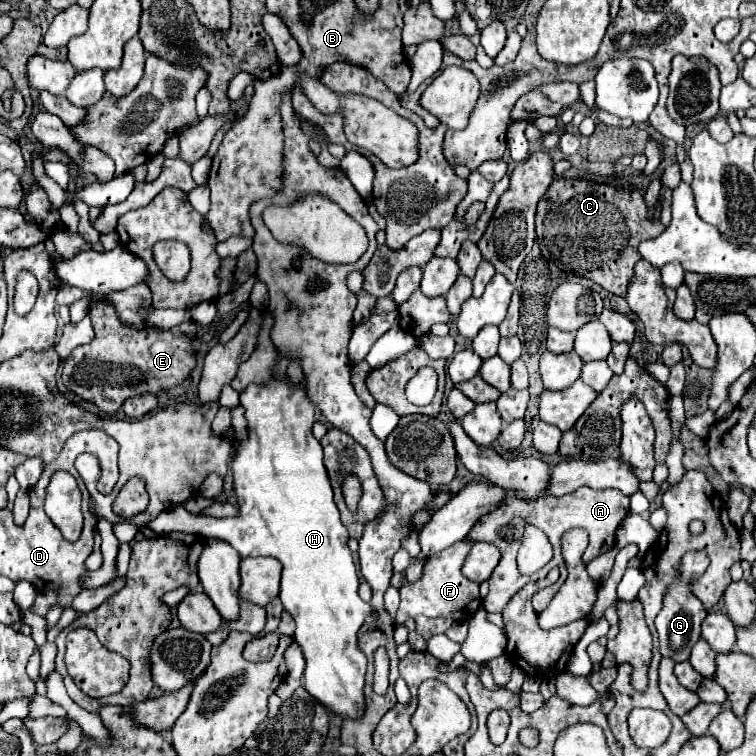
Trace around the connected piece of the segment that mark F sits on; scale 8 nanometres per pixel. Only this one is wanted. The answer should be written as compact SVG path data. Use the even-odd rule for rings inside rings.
M468 538L452 544L448 550L440 550L440 554L434 554L432 558L426 558L424 570L422 570L422 578L414 584L404 584L400 588L400 610L398 616L400 620L404 616L428 616L428 618L438 618L438 616L450 616L456 622L460 620L468 620L482 604L482 598L478 594L478 584L470 582L462 572L462 564L464 558L468 556L470 548L474 542L468 542Z

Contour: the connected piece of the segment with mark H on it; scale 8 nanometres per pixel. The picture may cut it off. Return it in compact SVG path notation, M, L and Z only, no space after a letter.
M272 378L272 382L266 382L264 386L248 386L248 390L242 390L240 394L240 404L244 406L244 418L246 418L246 424L248 424L248 438L238 442L236 444L236 454L232 458L232 476L234 476L234 494L236 494L236 502L238 502L238 514L234 518L208 518L208 516L196 516L196 514L190 514L184 506L174 506L172 510L164 510L158 514L158 518L154 518L152 522L144 524L144 526L136 526L134 522L122 522L122 524L116 524L114 526L114 534L120 542L132 542L140 532L142 528L148 528L152 530L156 536L158 534L170 534L172 530L188 530L188 534L200 534L204 538L224 538L228 544L232 544L242 558L246 556L272 556L276 560L280 560L282 564L282 586L280 586L280 600L284 604L284 608L294 616L296 620L296 632L294 632L294 640L296 644L302 648L304 652L304 658L306 658L306 670L304 670L304 688L316 698L320 700L330 712L338 714L338 716L344 716L344 718L358 718L364 714L364 694L362 694L362 688L364 688L364 674L366 674L366 656L356 648L356 632L358 628L366 622L368 614L372 614L372 604L364 602L360 596L358 596L358 574L356 574L356 566L352 562L352 552L348 548L348 532L344 528L344 524L340 522L340 514L338 514L338 508L332 500L332 488L330 488L330 480L328 480L328 472L324 468L324 462L322 462L322 446L320 442L312 436L312 424L314 424L314 404L312 400L308 398L308 392L306 392L306 382L302 384L292 384L286 380L276 380Z

